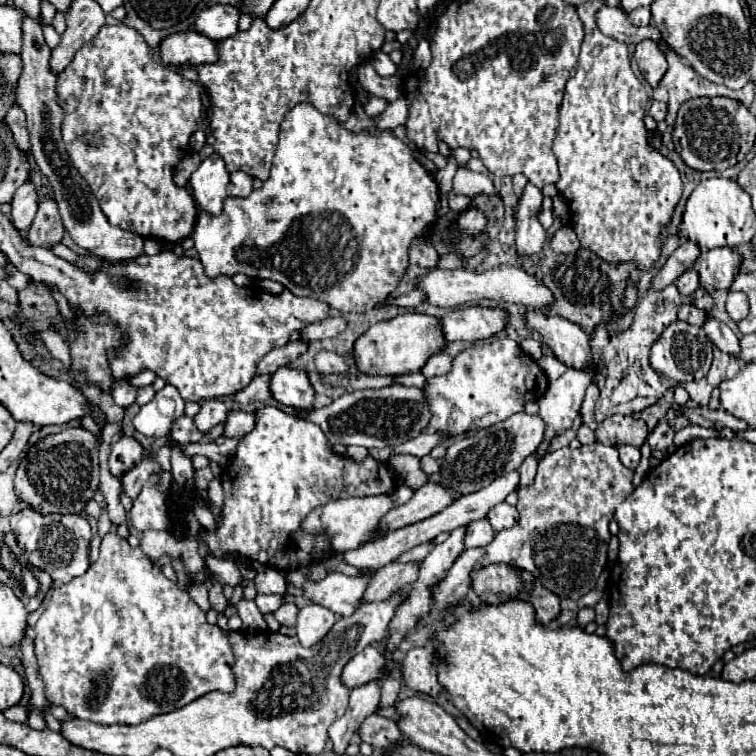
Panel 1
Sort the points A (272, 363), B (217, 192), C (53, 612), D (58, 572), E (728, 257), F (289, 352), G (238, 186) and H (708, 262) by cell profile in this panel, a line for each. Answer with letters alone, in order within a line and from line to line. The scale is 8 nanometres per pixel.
A F
B
C
D
E H
G

